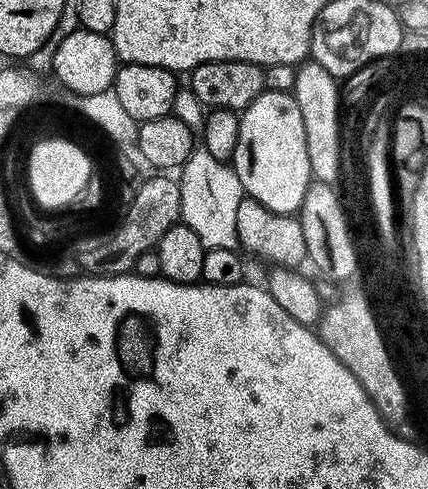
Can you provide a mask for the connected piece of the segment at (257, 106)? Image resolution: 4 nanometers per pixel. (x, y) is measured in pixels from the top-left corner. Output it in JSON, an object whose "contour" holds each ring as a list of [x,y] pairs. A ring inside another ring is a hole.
{"contour":[[[264,90],[249,108],[239,115],[239,135],[235,148],[233,165],[241,180],[246,197],[255,198],[265,208],[278,214],[295,214],[305,200],[305,192],[313,181],[309,168],[309,152],[305,148],[305,124],[301,120],[301,108],[297,108],[294,93]]]}

